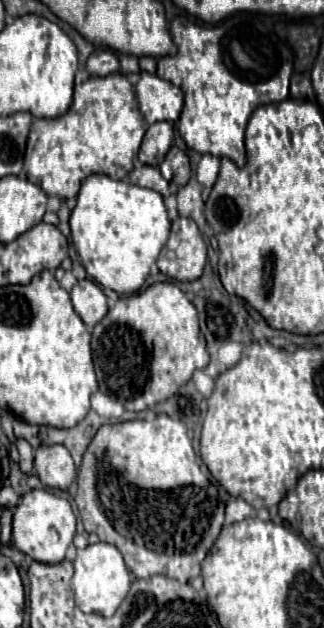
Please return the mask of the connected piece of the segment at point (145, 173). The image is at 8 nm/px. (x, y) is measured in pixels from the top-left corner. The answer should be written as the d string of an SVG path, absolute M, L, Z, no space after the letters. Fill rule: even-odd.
M138 166L138 168L134 168L134 172L129 174L129 178L133 184L150 188L150 190L162 194L164 198L170 196L170 186L168 186L168 182L162 178L160 170L154 168L154 166Z

